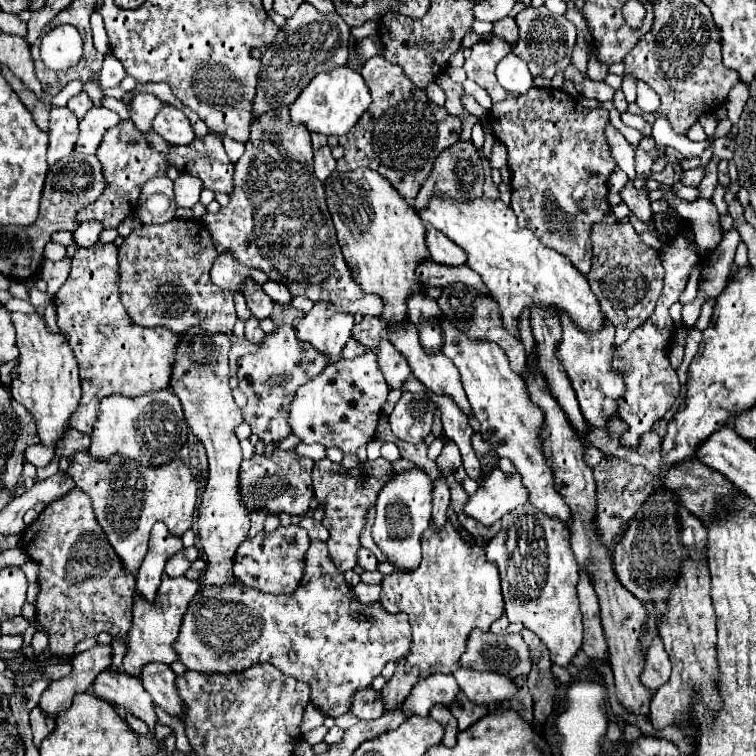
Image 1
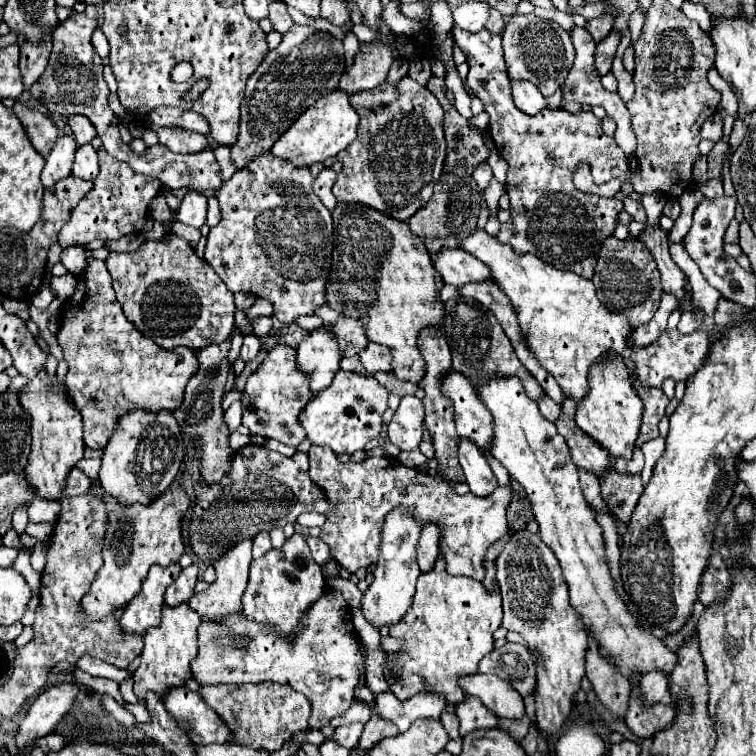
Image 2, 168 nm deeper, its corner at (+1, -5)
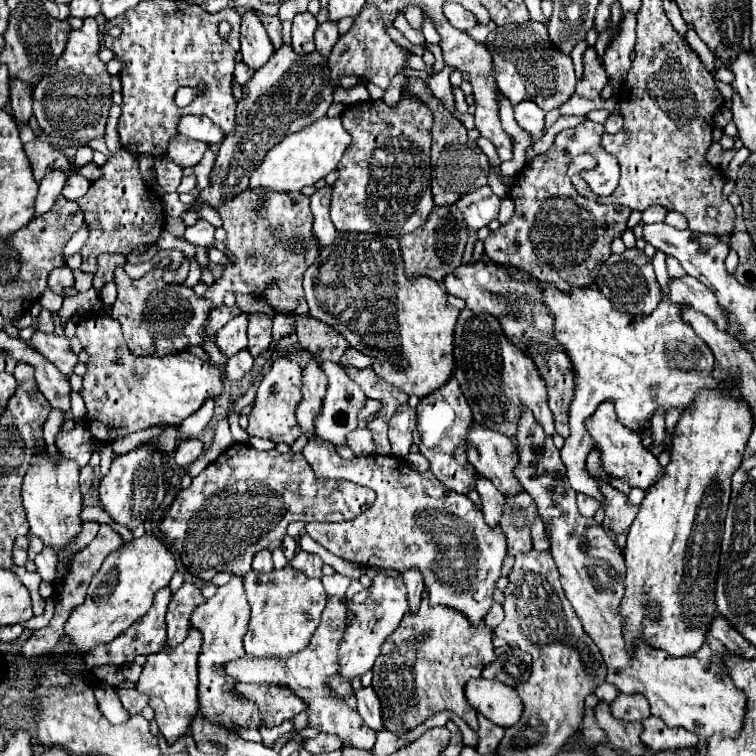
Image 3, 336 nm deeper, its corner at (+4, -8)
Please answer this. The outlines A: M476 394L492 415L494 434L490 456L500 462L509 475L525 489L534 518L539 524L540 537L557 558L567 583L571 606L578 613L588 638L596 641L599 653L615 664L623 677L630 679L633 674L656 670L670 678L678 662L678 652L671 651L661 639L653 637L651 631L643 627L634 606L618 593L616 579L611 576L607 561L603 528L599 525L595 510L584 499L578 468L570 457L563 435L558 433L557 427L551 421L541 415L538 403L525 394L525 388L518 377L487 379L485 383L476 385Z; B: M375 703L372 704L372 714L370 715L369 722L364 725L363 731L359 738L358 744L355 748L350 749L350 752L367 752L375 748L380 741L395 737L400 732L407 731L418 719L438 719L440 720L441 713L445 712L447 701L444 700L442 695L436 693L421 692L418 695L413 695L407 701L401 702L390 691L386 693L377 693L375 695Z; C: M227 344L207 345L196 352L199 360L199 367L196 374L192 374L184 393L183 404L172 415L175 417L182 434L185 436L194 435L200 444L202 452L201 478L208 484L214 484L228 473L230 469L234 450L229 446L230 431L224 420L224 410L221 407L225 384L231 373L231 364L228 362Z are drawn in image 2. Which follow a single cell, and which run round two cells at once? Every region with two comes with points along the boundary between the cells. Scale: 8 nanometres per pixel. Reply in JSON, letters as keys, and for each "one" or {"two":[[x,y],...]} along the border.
{"A":"one","B":{"two":[[373,712],[382,718],[390,720],[400,731]]},"C":"one"}

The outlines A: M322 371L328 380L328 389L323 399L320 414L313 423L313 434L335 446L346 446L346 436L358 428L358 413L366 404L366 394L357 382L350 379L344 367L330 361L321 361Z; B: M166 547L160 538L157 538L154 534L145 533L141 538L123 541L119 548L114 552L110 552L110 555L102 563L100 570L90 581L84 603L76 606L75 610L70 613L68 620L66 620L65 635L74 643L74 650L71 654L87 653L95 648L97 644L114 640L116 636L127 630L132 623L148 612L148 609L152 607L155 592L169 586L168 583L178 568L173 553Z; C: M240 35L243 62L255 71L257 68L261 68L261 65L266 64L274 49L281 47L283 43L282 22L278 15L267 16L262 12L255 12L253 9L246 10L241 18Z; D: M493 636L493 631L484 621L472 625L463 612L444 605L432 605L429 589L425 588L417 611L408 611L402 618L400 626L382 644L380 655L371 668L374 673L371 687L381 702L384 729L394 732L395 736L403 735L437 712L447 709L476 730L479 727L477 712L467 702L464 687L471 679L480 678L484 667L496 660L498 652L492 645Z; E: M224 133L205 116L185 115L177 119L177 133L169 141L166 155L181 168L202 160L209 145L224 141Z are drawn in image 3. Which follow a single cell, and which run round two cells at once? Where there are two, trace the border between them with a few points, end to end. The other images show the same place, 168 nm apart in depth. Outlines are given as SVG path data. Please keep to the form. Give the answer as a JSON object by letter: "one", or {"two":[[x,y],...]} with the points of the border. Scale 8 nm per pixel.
{"A":"one","B":"one","C":{"two":[[259,13],[258,17],[262,21],[263,28],[269,41],[275,48]]},"D":"one","E":{"two":[[177,133],[193,138],[209,144]]}}

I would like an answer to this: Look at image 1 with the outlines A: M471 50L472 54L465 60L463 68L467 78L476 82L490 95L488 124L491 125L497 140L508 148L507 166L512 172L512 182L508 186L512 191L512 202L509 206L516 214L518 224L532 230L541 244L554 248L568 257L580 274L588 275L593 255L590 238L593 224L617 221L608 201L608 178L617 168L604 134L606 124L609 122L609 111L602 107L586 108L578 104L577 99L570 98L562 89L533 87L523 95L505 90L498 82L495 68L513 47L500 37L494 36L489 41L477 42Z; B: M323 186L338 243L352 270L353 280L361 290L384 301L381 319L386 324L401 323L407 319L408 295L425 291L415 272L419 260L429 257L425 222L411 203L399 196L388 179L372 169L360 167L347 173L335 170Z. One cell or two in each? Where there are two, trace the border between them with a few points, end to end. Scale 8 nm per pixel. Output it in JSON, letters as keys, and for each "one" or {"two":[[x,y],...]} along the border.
{"A":"one","B":"one"}

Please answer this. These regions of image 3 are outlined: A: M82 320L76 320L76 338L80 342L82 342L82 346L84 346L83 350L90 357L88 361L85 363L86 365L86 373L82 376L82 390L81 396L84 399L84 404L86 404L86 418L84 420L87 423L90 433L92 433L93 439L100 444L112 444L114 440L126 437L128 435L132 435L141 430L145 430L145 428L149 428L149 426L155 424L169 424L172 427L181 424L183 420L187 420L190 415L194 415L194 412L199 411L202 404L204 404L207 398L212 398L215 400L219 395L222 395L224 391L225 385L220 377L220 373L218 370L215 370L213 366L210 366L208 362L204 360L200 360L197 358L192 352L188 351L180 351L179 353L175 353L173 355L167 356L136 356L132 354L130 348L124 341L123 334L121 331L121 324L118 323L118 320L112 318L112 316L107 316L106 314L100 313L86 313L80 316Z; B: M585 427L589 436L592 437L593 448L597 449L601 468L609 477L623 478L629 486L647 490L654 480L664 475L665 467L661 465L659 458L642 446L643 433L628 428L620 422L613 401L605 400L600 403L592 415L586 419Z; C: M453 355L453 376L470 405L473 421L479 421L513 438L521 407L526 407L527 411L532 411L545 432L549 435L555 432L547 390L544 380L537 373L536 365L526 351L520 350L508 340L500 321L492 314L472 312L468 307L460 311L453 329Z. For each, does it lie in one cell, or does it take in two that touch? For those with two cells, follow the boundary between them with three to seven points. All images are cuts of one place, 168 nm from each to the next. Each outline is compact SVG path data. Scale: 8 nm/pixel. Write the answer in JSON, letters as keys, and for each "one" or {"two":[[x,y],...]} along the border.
{"A":"one","B":"one","C":"one"}

